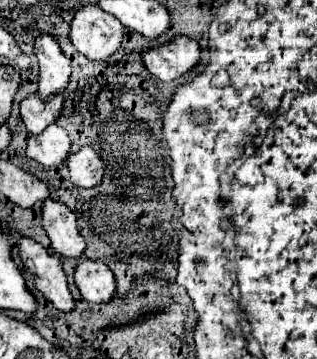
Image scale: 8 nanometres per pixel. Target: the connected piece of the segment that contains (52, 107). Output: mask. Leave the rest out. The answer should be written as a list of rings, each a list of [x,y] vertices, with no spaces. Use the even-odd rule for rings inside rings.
[[[30,95],[20,103],[20,115],[30,135],[42,133],[48,125],[56,123],[64,109],[64,95],[52,97],[50,101],[42,101],[38,95]]]

